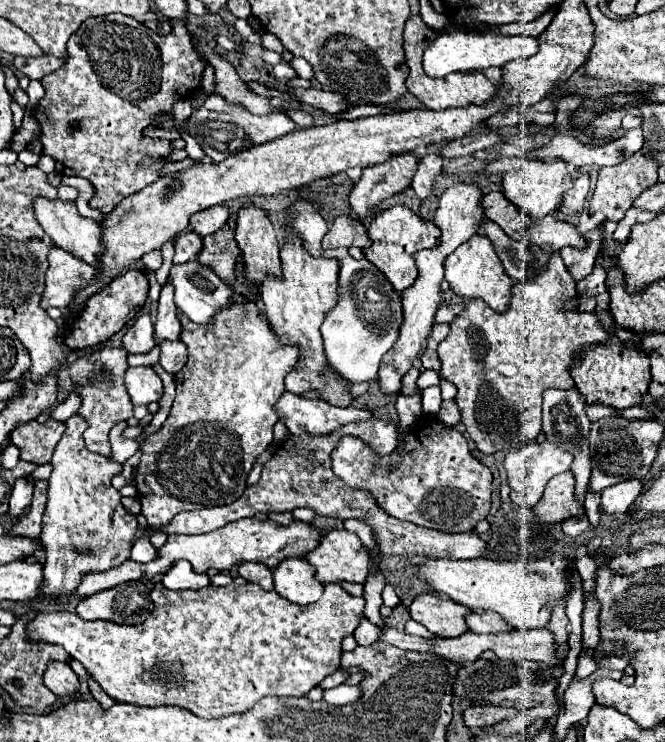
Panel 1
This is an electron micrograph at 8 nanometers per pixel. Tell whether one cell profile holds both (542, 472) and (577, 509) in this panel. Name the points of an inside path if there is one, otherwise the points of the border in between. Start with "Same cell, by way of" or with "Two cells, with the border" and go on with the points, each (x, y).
Two cells, with the border (532, 509), (532, 507), (539, 503), (539, 500), (542, 500), (547, 484), (555, 476), (563, 475), (565, 472), (570, 471)

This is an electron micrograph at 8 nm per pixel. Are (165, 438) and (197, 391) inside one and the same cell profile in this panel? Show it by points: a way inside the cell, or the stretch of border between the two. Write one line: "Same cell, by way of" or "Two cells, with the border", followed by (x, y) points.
Same cell, by way of (193, 396)

